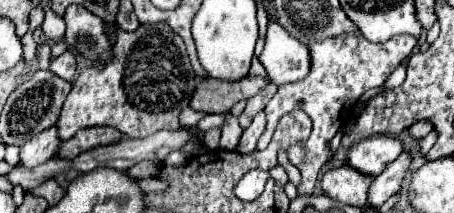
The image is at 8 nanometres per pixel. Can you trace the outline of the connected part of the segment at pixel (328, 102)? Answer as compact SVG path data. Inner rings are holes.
M401 34L393 36L391 40L383 44L373 44L365 38L357 36L343 36L341 38L329 38L325 42L311 42L311 72L305 80L287 83L279 86L277 94L271 98L271 102L265 106L267 114L267 128L259 140L259 150L265 150L271 142L273 130L279 122L279 118L291 110L303 110L313 120L313 132L307 142L299 146L291 146L287 150L287 156L291 164L295 164L301 170L303 182L299 188L299 194L313 194L315 182L319 176L321 166L331 160L329 140L339 132L339 128L349 120L355 102L361 98L363 92L371 88L379 88L385 84L389 74L408 58L417 44L417 38Z

